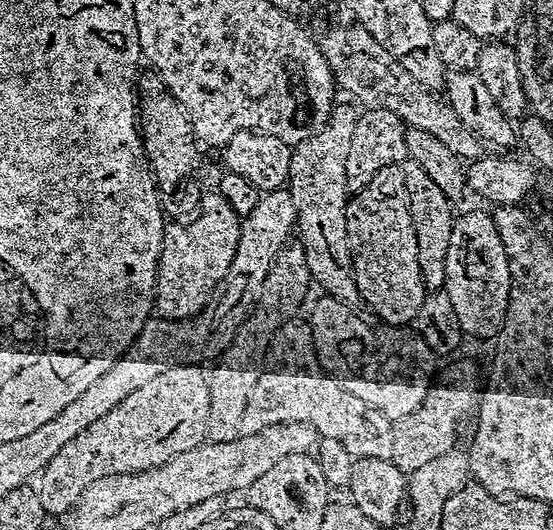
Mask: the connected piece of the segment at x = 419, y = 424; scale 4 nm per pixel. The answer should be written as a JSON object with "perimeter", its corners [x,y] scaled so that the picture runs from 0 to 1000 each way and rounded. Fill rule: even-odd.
{"perimeter":[[[837,679],[805,696],[787,725],[772,734],[769,755],[738,785],[709,794],[711,853],[705,868],[729,894],[741,898],[772,870],[781,870],[799,855],[825,843],[830,798],[864,768],[873,728],[873,706],[852,679]]]}

